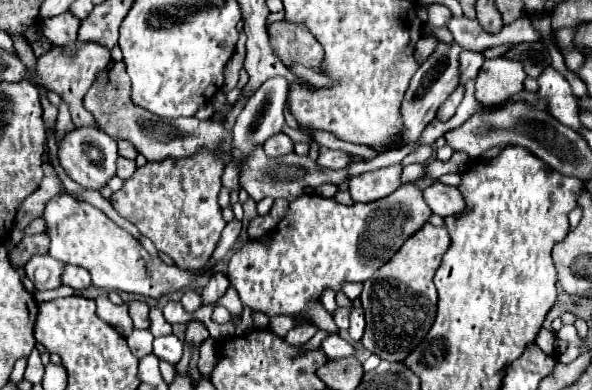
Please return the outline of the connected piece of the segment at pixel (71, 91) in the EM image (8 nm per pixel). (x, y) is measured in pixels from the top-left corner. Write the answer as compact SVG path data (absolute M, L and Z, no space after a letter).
M74 42L68 48L52 46L52 50L48 50L46 54L42 54L38 58L36 76L32 78L32 82L40 82L48 90L58 92L64 98L64 102L68 104L70 114L72 114L72 122L76 126L96 126L92 114L84 108L84 94L92 86L96 74L102 68L106 68L108 62L110 62L110 50L104 44L98 44L98 42L80 42L80 44Z

